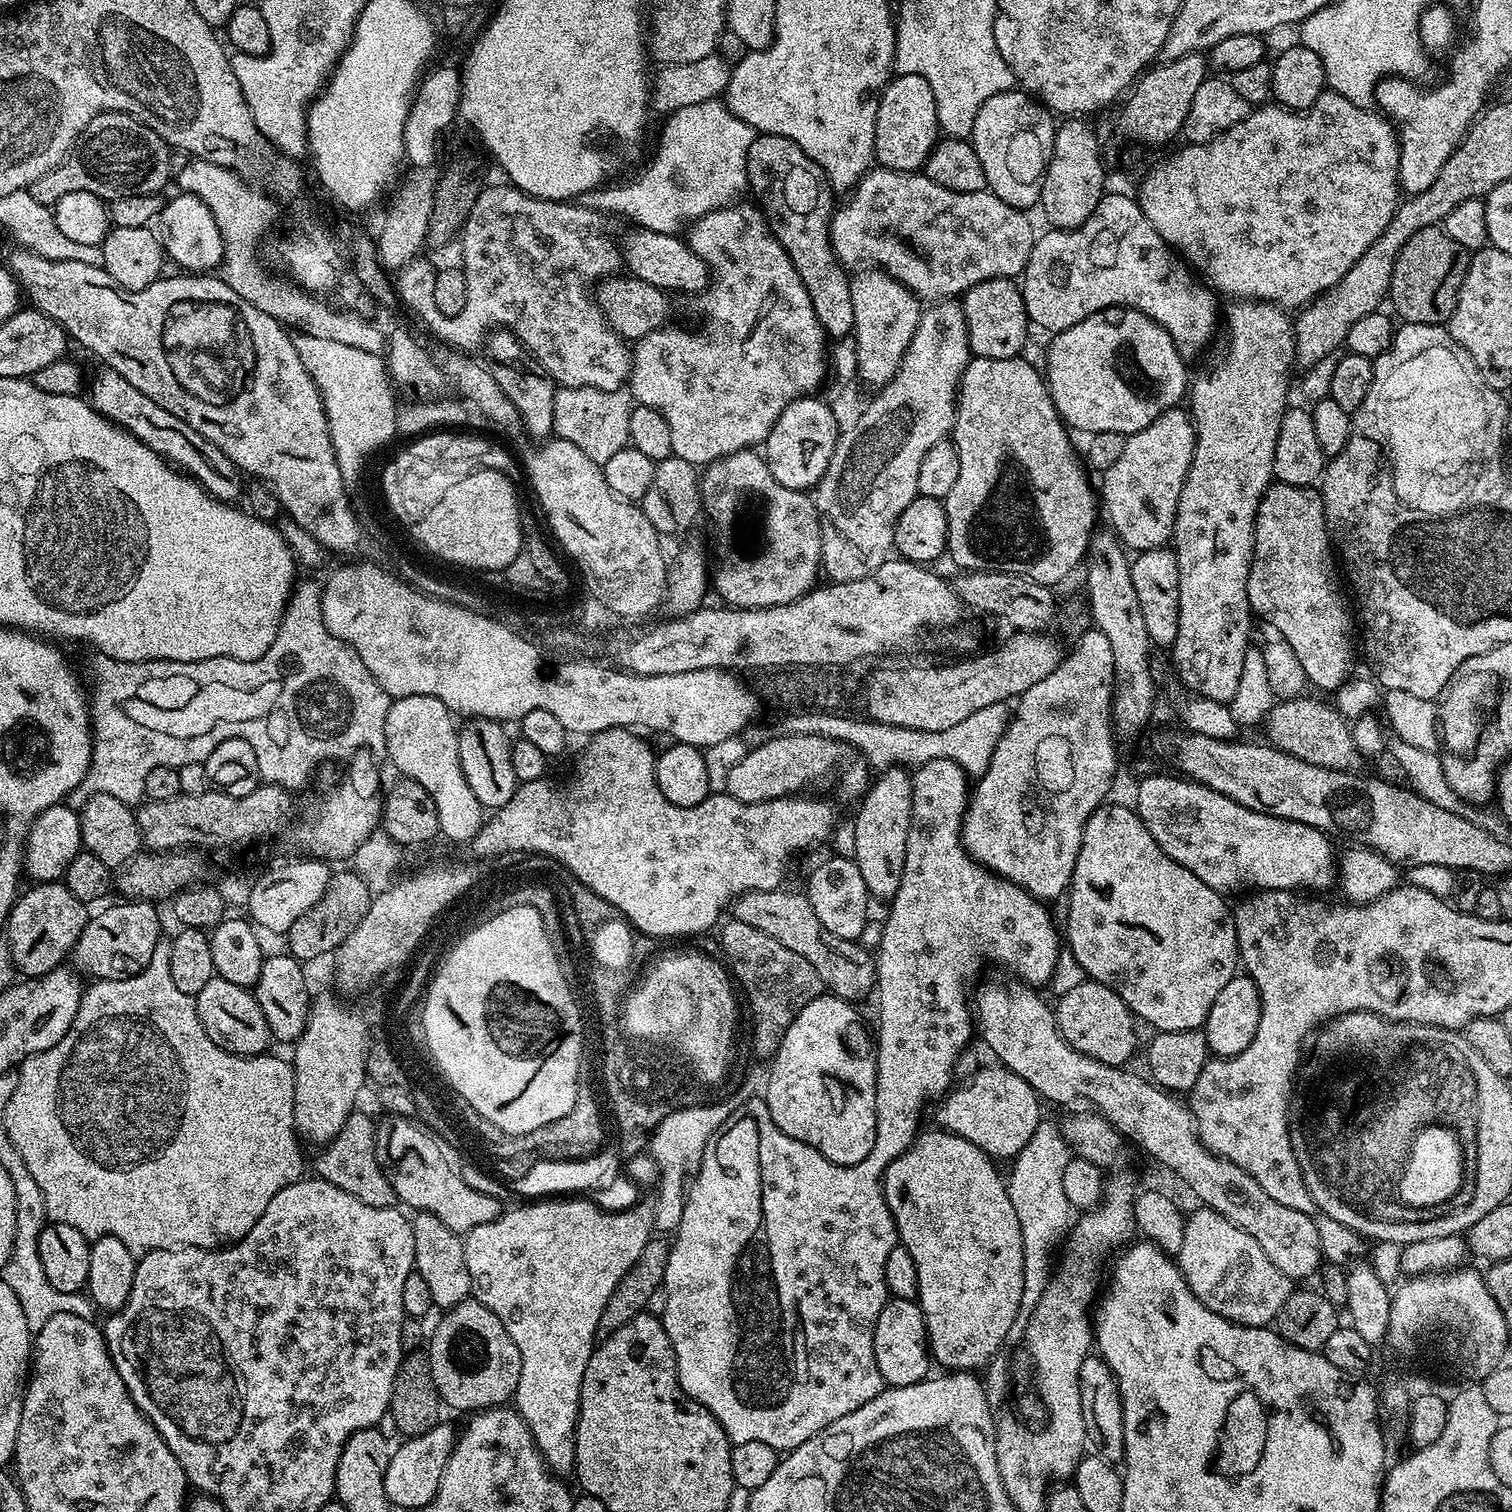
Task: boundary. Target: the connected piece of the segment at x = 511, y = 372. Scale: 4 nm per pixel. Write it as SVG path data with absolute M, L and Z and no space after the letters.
M492 330L487 333L486 344L487 340L487 359L492 363L492 377L494 382L498 382L498 386L502 386L502 394L506 394L510 402L514 402L514 410L518 410L523 431L528 431L536 442L551 437L554 432L554 398L557 389L552 377L532 357L524 343L516 337L515 331Z

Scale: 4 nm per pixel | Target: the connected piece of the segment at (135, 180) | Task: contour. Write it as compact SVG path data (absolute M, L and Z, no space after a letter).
M99 112L82 129L80 137L72 145L72 151L62 163L42 174L42 178L30 185L27 192L35 201L49 206L56 205L58 198L66 194L74 194L74 190L86 190L105 202L134 194L160 194L170 184L174 172L171 154L169 145L165 144L162 137L130 114Z

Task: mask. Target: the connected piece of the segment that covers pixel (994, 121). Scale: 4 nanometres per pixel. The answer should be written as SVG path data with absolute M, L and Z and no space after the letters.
M1023 90L994 94L994 98L982 102L970 142L982 162L982 170L986 170L987 191L1021 210L1039 205L1040 184L1052 157L1058 127L1057 121L1052 120L1053 113Z

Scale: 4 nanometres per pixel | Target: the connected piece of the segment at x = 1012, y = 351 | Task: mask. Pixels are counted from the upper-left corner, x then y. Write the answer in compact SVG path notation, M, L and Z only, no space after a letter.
M990 278L978 282L964 293L962 303L968 327L968 351L973 357L1010 358L1023 353L1030 321L1024 305L1024 293L1015 279Z

